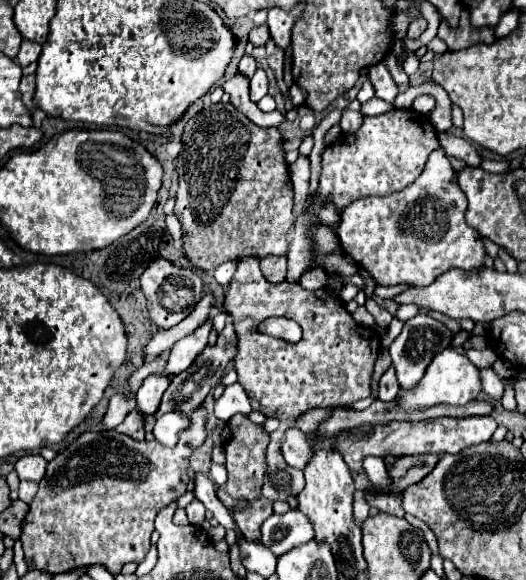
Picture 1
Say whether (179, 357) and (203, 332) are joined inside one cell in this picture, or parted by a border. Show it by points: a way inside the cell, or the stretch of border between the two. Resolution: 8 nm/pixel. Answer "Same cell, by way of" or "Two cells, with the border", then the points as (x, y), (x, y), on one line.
Same cell, by way of (193, 346)

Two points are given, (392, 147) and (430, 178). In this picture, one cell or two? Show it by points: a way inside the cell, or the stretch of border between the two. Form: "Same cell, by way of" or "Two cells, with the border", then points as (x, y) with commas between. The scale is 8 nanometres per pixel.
Two cells, with the border (344, 211), (350, 204), (353, 204), (360, 198), (385, 196), (407, 188), (422, 174), (430, 154), (441, 147)

